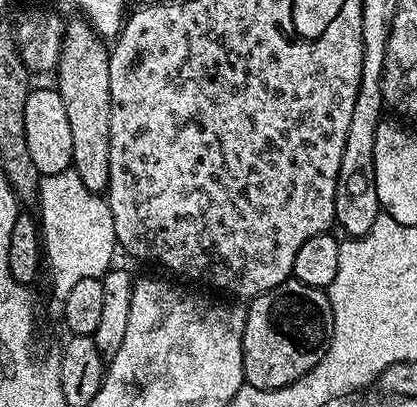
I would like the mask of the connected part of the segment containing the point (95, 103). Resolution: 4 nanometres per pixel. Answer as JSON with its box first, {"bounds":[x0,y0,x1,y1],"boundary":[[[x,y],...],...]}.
{"bounds":[55,20,110,193],"boundary":[[[88,20],[73,21],[64,28],[61,54],[57,60],[55,88],[67,107],[67,123],[71,123],[73,140],[72,168],[92,193],[101,193],[109,183],[109,90],[110,46],[99,36]]]}

